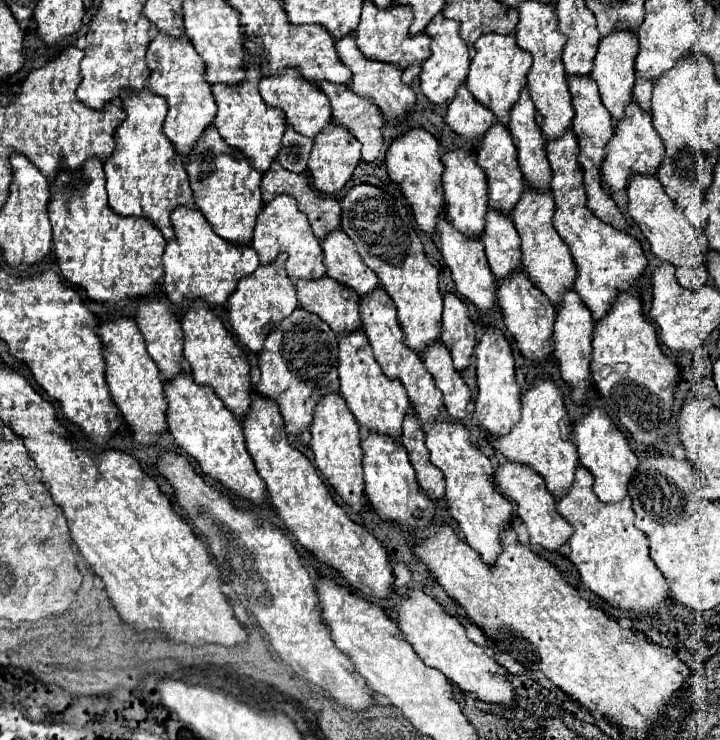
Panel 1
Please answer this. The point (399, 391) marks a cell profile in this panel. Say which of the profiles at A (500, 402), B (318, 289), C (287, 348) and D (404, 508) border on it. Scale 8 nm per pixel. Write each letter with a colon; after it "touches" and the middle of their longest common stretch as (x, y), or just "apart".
A: apart
B: touches (349, 332)
C: touches (337, 364)
D: touches (382, 434)

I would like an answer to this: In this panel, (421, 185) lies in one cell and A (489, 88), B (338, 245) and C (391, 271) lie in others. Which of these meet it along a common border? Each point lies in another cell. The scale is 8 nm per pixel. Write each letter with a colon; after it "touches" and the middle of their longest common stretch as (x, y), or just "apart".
A: apart
B: apart
C: touches (412, 220)

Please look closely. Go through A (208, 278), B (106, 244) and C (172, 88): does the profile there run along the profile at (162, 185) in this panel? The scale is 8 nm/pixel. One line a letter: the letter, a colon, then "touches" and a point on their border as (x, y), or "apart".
A: touches (170, 219)
B: touches (128, 215)
C: touches (164, 119)

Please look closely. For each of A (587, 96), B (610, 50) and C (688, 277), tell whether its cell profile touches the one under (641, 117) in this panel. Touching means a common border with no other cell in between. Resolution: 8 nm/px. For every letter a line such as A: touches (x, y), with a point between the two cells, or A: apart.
A: touches (605, 146)
B: touches (623, 112)
C: touches (636, 173)

